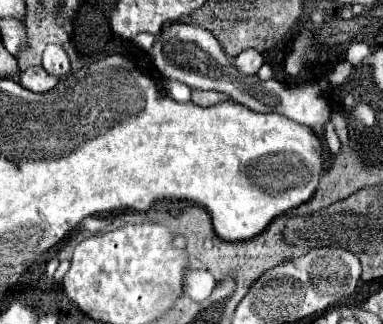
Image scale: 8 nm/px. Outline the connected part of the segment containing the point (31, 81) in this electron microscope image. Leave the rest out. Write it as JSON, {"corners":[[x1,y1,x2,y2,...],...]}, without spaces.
{"corners":[[32,66,32,68,24,70,20,78,22,78,20,84,22,84,24,88,32,90,32,92,48,92,48,90,52,90,52,88,58,84,58,80,60,80,58,76,48,74,42,66]]}

